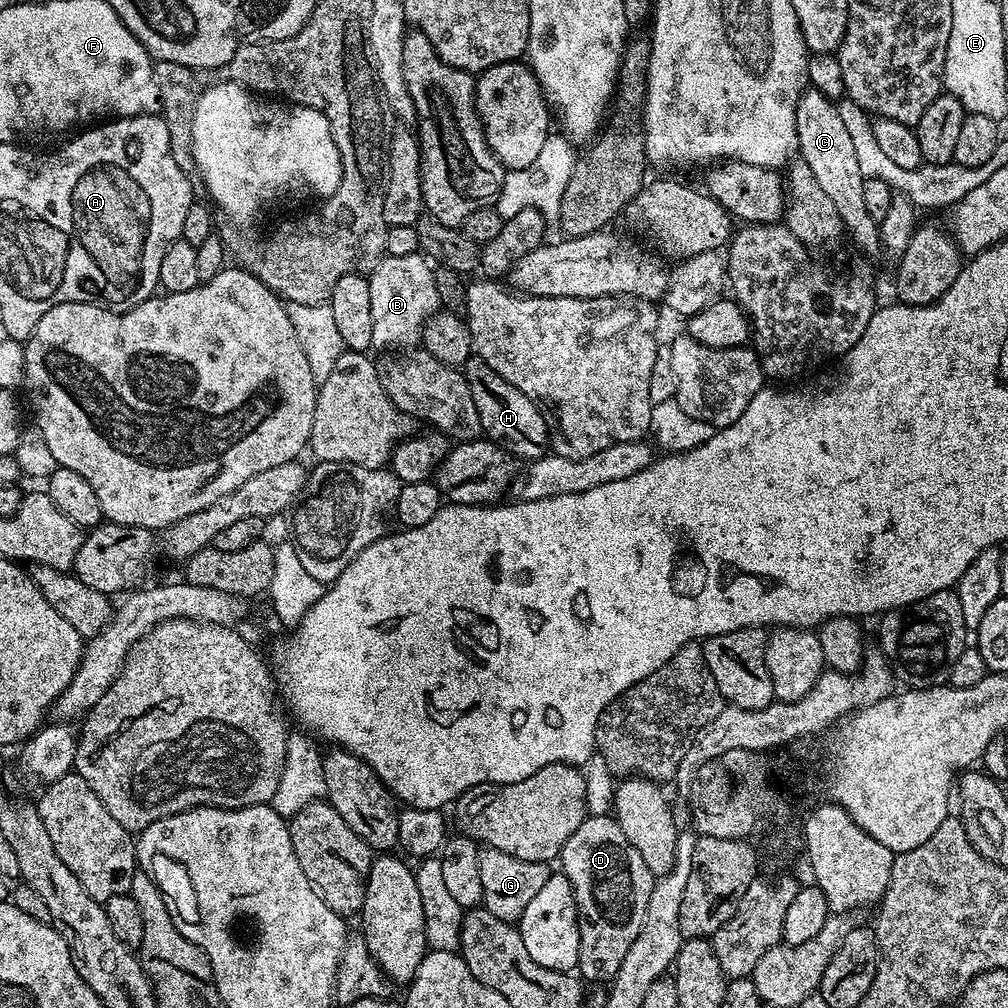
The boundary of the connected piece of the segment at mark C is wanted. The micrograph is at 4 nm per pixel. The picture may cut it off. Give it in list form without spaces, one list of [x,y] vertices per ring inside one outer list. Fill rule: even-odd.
[[[814,87],[800,93],[796,106],[796,147],[799,159],[810,166],[822,191],[834,201],[834,210],[838,210],[842,218],[845,233],[849,237],[852,235],[853,242],[865,252],[865,257],[880,256],[880,225],[870,216],[862,198],[865,176],[862,170],[858,170],[858,153],[854,151],[854,142],[842,122],[839,107]]]

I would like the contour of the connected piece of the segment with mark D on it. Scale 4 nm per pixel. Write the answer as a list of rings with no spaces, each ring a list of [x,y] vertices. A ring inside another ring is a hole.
[[[589,815],[587,820],[570,834],[566,846],[558,857],[562,874],[576,890],[576,909],[580,915],[580,945],[578,946],[578,972],[585,981],[610,982],[626,958],[626,950],[642,922],[646,922],[646,906],[650,906],[650,894],[654,877],[650,866],[630,846],[622,826],[611,815]]]

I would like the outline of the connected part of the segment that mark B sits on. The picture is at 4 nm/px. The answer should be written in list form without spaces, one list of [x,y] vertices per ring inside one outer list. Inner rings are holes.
[[[385,255],[368,276],[370,318],[374,322],[373,349],[412,350],[421,343],[425,322],[435,312],[441,311],[438,286],[434,286],[435,277],[433,265],[423,255]]]

